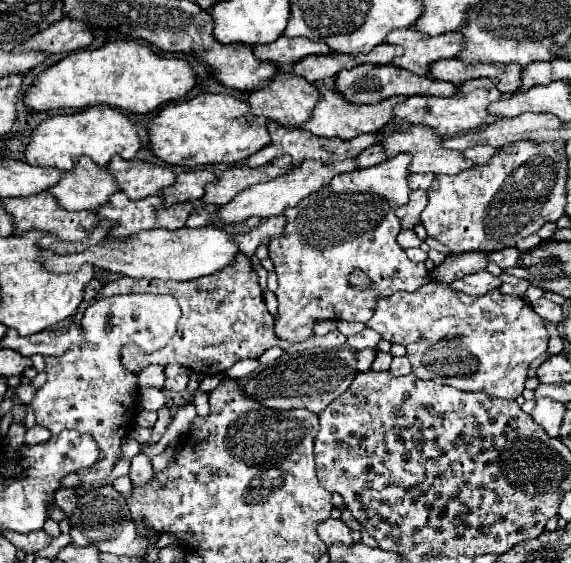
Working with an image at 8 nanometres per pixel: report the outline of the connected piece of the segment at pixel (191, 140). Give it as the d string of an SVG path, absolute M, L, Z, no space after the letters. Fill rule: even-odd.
M202 93L194 99L166 105L148 123L148 145L152 155L166 165L198 167L216 163L240 163L268 145L270 133L264 117L248 115L248 103L226 93Z

